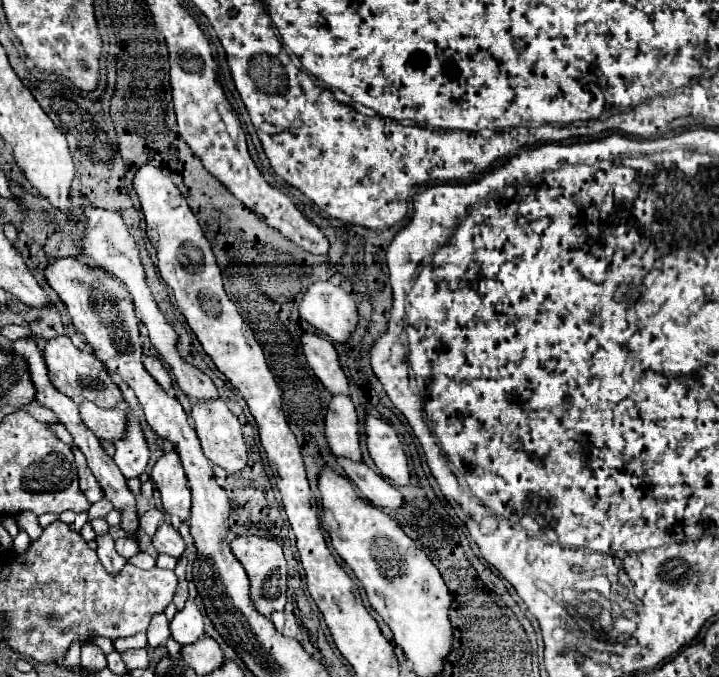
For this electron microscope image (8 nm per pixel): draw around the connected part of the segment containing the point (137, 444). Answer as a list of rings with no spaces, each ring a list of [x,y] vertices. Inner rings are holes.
[[[128,412],[128,432],[126,438],[116,444],[114,462],[126,478],[140,478],[148,466],[148,458],[150,450],[144,440],[142,426],[138,418],[132,412]]]

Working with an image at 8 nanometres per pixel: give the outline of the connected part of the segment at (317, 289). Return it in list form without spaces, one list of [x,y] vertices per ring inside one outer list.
[[[332,282],[310,284],[298,310],[320,334],[336,342],[346,342],[358,324],[354,298]]]

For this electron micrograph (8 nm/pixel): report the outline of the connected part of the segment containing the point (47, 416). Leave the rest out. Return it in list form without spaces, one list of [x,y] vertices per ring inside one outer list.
[[[36,402],[28,404],[24,410],[26,410],[28,414],[32,414],[36,420],[42,420],[42,422],[46,422],[46,424],[58,424],[58,418],[54,416],[54,412],[50,412],[48,408],[42,408],[42,406],[36,404]]]

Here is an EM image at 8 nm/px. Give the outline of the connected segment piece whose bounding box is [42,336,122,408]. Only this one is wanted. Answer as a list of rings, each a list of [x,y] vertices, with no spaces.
[[[56,336],[48,340],[42,354],[44,354],[44,362],[48,368],[48,378],[52,386],[58,388],[58,392],[66,394],[76,404],[82,404],[84,400],[90,400],[100,408],[116,408],[120,404],[122,392],[112,380],[112,376],[108,374],[108,370],[104,368],[104,364],[96,356],[84,350],[78,350],[68,336]]]

